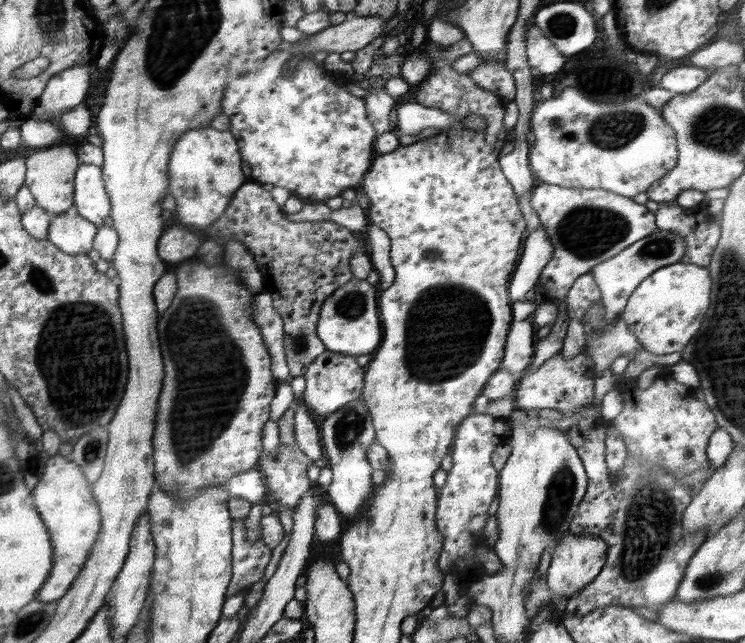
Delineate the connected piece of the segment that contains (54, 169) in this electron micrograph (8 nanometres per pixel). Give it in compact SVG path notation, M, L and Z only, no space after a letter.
M68 145L62 148L45 147L38 149L28 157L27 185L30 186L38 204L53 216L64 214L72 204L72 192L75 192L75 174L78 172L79 156Z

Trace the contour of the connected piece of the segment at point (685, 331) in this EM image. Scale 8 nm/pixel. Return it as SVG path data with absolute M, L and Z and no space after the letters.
M680 260L647 277L628 298L620 319L624 320L627 328L636 335L647 352L656 355L681 352L702 327L709 310L711 284L707 267Z

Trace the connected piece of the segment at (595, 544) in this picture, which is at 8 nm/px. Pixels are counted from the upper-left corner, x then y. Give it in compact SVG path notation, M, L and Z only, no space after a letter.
M564 533L560 544L554 547L550 568L546 572L546 582L552 596L562 595L566 598L576 595L580 589L584 589L588 583L596 580L606 565L608 542L598 535L576 535L576 533Z

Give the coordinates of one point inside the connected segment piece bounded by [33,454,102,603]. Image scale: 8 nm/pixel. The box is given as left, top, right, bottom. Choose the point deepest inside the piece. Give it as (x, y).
(63, 495)

